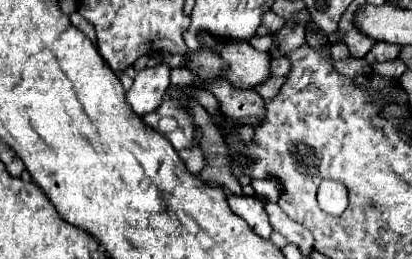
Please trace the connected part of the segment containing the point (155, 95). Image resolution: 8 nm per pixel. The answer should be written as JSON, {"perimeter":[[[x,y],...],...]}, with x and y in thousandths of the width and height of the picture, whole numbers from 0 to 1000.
{"perimeter":[[[405,247],[357,255],[342,278],[333,278],[328,317],[323,317],[318,347],[308,355],[308,394],[318,402],[323,432],[337,448],[376,432],[391,409],[410,324],[415,317],[410,317]]]}

